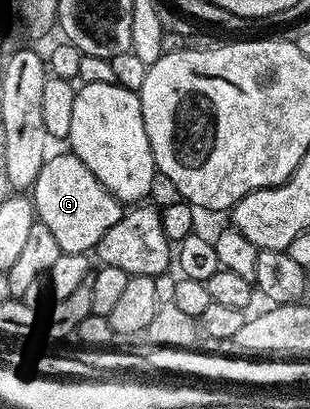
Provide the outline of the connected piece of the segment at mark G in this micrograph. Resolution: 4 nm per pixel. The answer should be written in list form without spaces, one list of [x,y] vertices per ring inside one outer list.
[[[72,153],[50,154],[39,170],[38,179],[32,185],[31,198],[36,218],[55,236],[61,252],[86,254],[92,252],[97,242],[119,221],[123,214],[123,204],[107,190]]]

